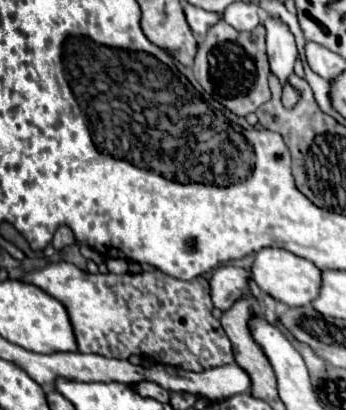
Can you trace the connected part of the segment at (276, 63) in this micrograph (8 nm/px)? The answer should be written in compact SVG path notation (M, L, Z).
M268 16L264 20L266 26L266 46L268 46L268 60L270 60L270 70L280 78L284 84L288 76L292 74L294 62L298 58L294 34L278 16Z

